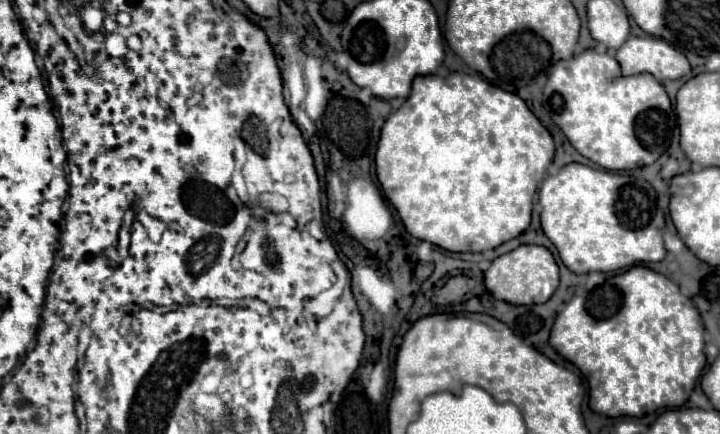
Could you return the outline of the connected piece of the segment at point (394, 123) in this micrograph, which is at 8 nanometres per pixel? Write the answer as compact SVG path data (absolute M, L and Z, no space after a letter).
M452 72L446 78L442 76L416 76L412 82L412 92L408 96L408 100L402 104L402 108L398 108L396 112L392 112L386 122L384 122L384 138L380 134L380 142L378 142L378 152L376 152L376 174L378 180L382 184L384 196L388 198L388 202L398 210L398 216L402 218L406 230L418 238L418 240L428 240L448 252L486 252L486 250L494 250L500 244L520 236L528 226L530 226L530 218L532 218L532 198L540 186L540 182L546 176L546 168L554 158L554 140L552 134L540 124L540 120L528 110L526 102L510 92L504 92L502 88L486 82L482 76L478 74L466 74L466 72Z

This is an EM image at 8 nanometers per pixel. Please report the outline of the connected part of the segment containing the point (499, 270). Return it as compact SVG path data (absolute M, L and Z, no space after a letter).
M518 246L516 250L492 262L484 274L484 282L496 300L510 304L542 304L548 302L548 298L558 288L558 264L552 252L544 246Z

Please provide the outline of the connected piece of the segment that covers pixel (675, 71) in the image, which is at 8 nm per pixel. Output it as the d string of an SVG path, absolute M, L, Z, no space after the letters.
M630 36L628 42L616 52L616 60L622 66L622 74L654 74L662 80L676 80L690 74L688 58L662 38Z

